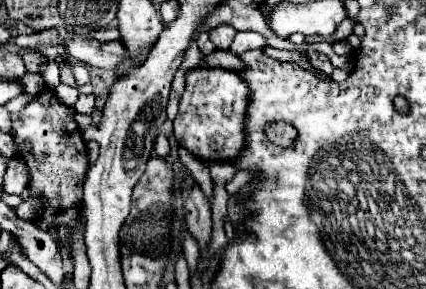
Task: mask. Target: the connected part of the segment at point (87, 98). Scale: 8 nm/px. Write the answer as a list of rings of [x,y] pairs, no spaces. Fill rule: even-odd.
[[[81,95],[79,101],[75,103],[75,111],[91,115],[93,113],[93,95]]]

